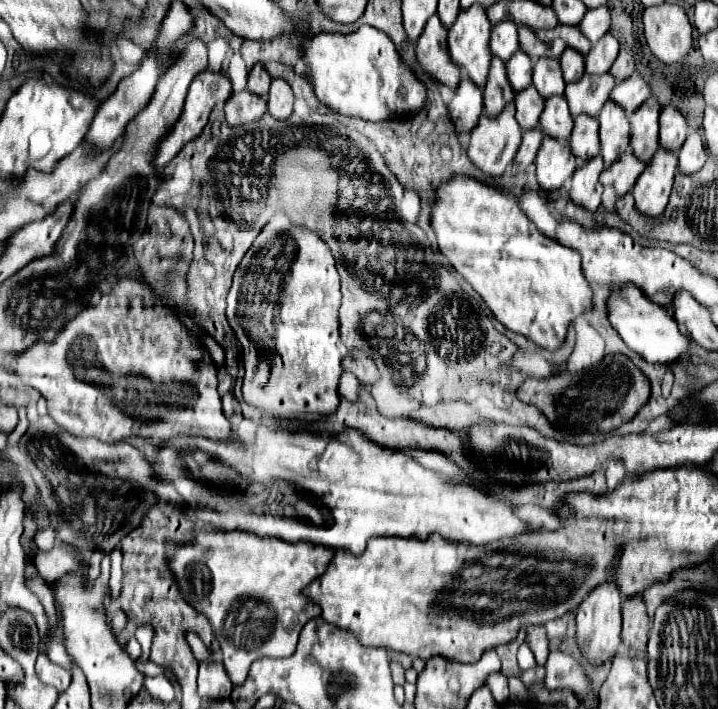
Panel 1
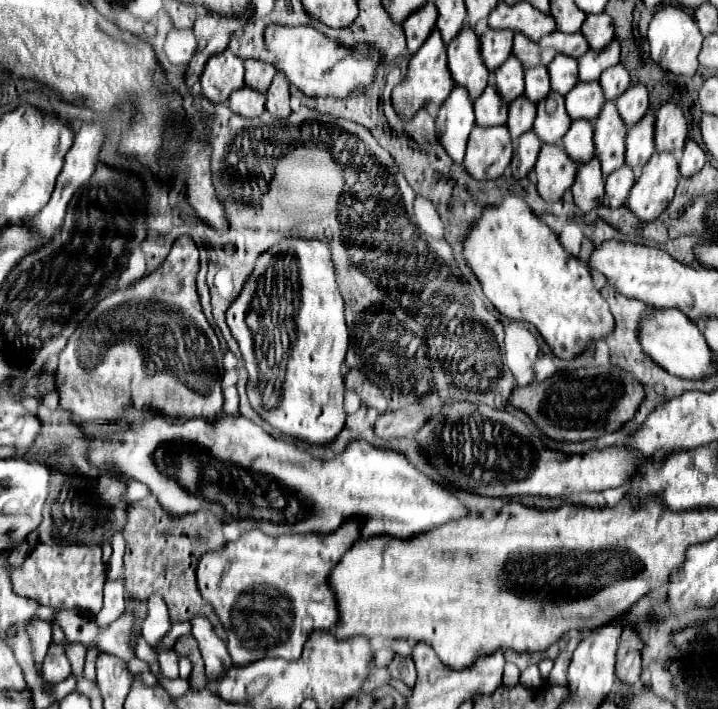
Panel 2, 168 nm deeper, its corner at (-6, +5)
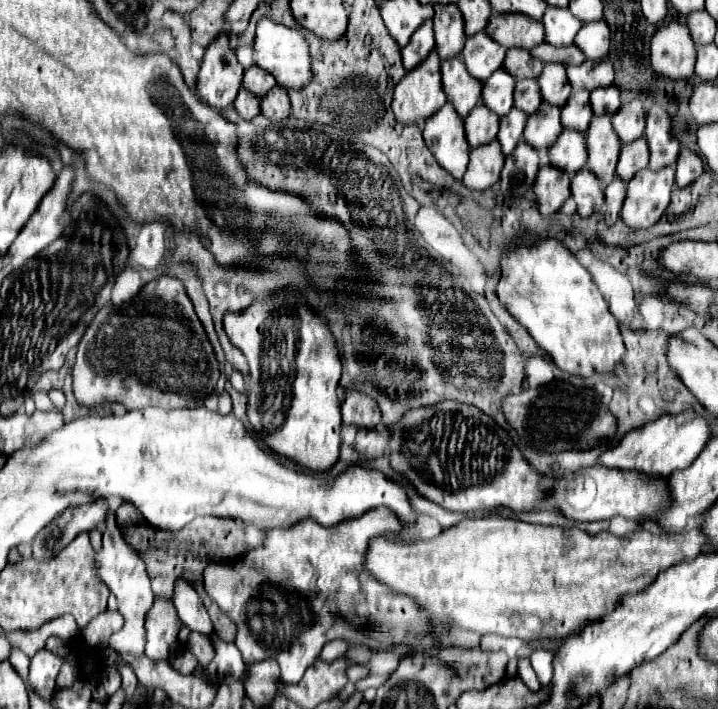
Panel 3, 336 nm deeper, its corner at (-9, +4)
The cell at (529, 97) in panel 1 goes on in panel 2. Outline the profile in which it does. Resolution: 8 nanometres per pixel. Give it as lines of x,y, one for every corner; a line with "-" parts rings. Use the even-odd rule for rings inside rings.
523,95
517,97
515,101
511,101
507,127
511,129
513,139
519,139
525,131
529,131
533,121
535,121
535,101
531,101
529,97
523,97

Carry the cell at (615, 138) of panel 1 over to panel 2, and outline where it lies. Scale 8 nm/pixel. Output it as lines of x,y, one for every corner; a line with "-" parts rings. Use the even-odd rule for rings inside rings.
607,101
595,123
595,155
601,159
605,177
625,163
625,137
627,125
619,117
615,103

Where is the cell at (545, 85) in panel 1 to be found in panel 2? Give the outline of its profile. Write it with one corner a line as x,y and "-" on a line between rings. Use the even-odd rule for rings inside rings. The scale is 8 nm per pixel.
535,65
525,71
525,97
531,101
541,101
551,91
551,81
545,65

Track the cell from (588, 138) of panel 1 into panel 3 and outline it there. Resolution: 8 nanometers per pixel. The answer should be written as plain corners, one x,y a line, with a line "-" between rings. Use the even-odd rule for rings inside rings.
564,130
558,140
548,148
550,166
564,170
574,176
586,164
586,144
582,142
582,134
574,134
572,130

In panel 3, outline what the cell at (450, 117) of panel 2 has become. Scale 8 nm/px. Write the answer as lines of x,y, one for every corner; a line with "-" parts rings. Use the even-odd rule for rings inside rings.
442,106
434,116
426,120
422,136
436,162
456,180
462,180
468,166
470,146
466,146
462,120
458,114
454,114
450,106

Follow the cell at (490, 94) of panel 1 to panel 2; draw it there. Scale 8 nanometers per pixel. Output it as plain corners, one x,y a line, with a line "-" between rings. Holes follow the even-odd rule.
489,83
479,99
475,99
477,125
503,125
507,121
509,103
497,91
495,83

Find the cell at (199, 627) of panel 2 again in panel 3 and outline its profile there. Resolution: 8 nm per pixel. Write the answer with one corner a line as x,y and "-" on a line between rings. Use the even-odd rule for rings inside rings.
178,580
176,582
172,602
174,602
176,610
178,610
180,620
192,632
200,632
204,636
210,636
212,634
212,622
208,618
208,612
204,608
200,596
196,594
196,590
188,582
184,582
184,580

